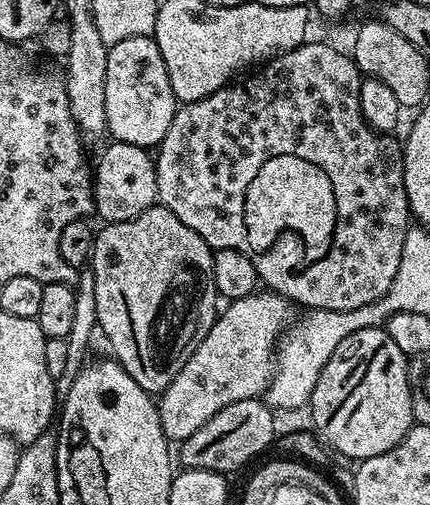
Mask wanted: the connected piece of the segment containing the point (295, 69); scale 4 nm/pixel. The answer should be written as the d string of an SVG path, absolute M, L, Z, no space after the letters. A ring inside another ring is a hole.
M307 40L287 54L277 54L257 72L247 73L222 86L212 92L212 96L179 105L172 124L168 124L164 140L156 148L154 171L157 201L188 224L188 228L192 228L192 232L205 240L213 251L246 246L246 226L242 226L242 194L246 194L246 182L254 178L254 170L262 166L262 158L270 158L270 154L322 154L322 158L338 154L338 186L354 186L354 198L342 198L342 206L346 206L346 210L339 210L339 222L356 224L358 256L354 256L354 262L346 262L346 272L342 272L338 278L302 278L302 274L298 274L298 278L274 278L270 258L258 258L254 265L259 279L271 291L307 311L344 312L364 308L364 304L380 300L380 296L392 288L392 280L396 276L396 268L400 268L400 256L404 252L404 236L408 236L412 225L408 196L404 192L404 146L389 133L373 130L364 120L360 112L363 77L347 51L345 54L326 42Z

